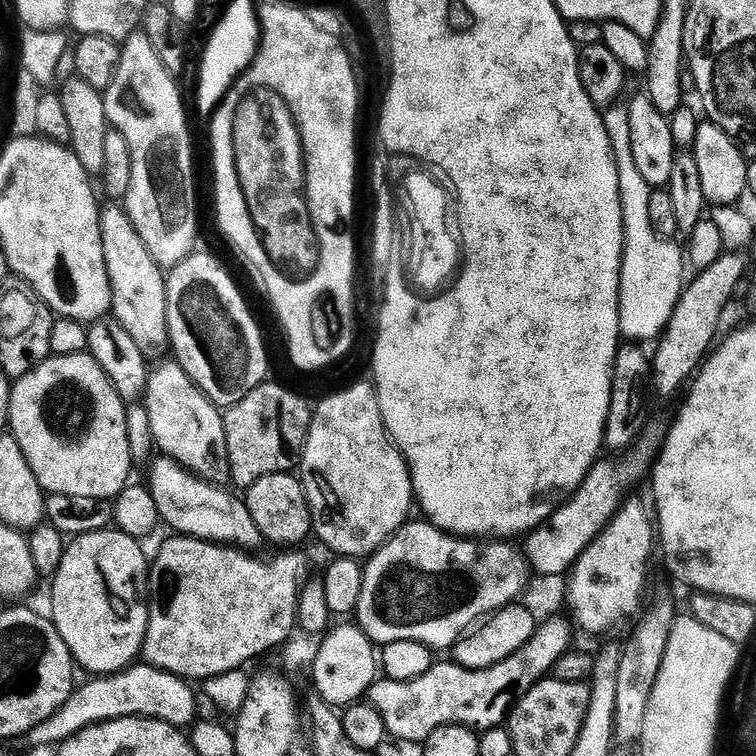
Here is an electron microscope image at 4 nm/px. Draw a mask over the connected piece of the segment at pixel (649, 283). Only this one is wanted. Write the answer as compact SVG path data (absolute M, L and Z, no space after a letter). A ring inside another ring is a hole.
M613 106L603 113L604 125L612 143L618 166L618 190L624 219L624 265L620 268L620 335L628 342L644 342L664 335L672 311L678 306L685 290L686 256L671 239L656 233L652 225L652 194L654 189L634 162L630 118L624 106Z

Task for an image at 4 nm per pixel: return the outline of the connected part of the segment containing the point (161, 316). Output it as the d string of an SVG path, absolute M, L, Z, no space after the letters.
M112 202L112 205L105 207L100 213L100 229L102 230L102 242L104 243L104 257L106 258L106 270L110 278L112 287L112 310L111 315L122 326L126 326L126 331L130 333L130 338L138 342L138 350L142 350L144 355L155 358L159 352L168 352L170 341L168 338L168 282L165 269L160 267L160 263L150 254L146 242L134 228L134 222L128 217L127 211L120 208L119 203Z

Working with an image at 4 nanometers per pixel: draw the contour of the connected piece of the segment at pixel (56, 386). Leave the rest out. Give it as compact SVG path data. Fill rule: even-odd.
M91 354L52 356L21 381L24 386L19 386L20 390L30 394L26 394L28 400L15 400L9 395L8 428L22 446L22 454L26 454L26 462L30 462L30 470L34 470L34 478L38 478L45 493L111 501L128 487L134 461L126 430L126 402Z

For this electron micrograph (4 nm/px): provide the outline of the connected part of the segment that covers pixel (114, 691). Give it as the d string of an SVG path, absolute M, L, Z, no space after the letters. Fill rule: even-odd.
M149 664L131 665L111 676L92 678L82 688L77 687L70 699L43 727L59 734L57 741L64 743L72 736L95 724L120 720L122 717L142 716L145 719L164 721L176 728L185 729L195 723L195 689L179 676L171 675Z

